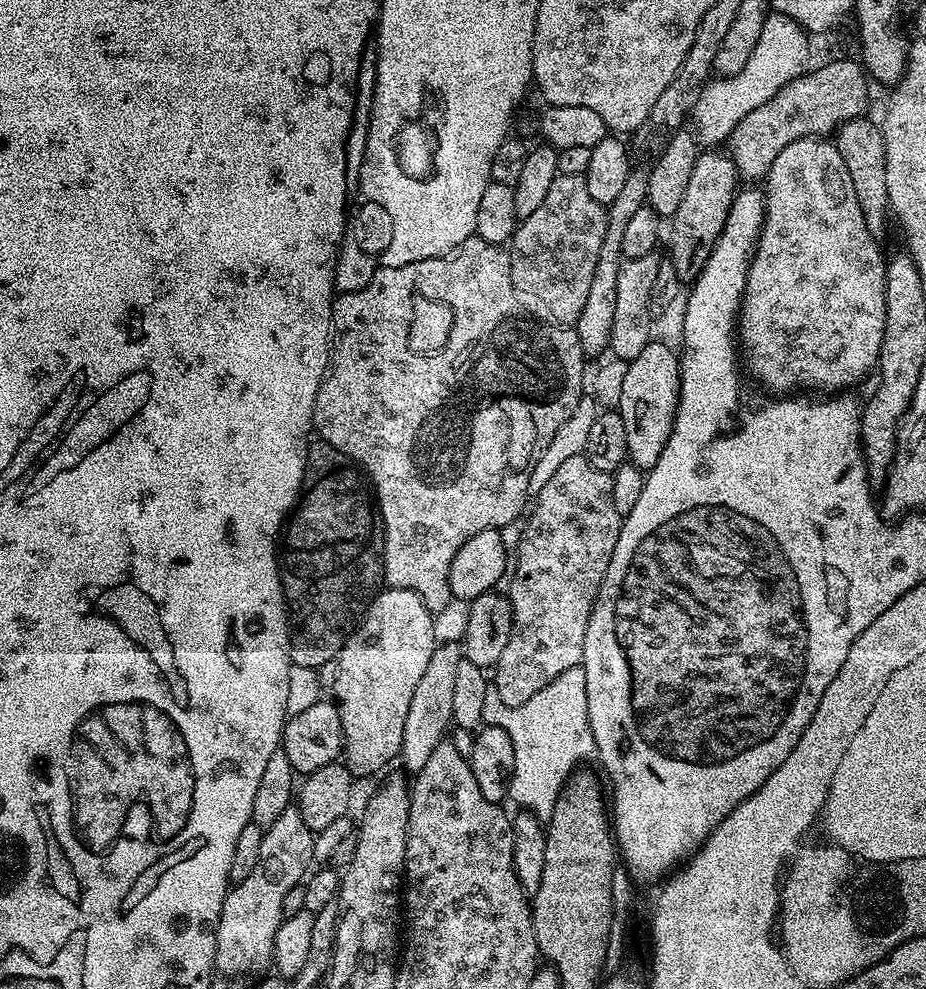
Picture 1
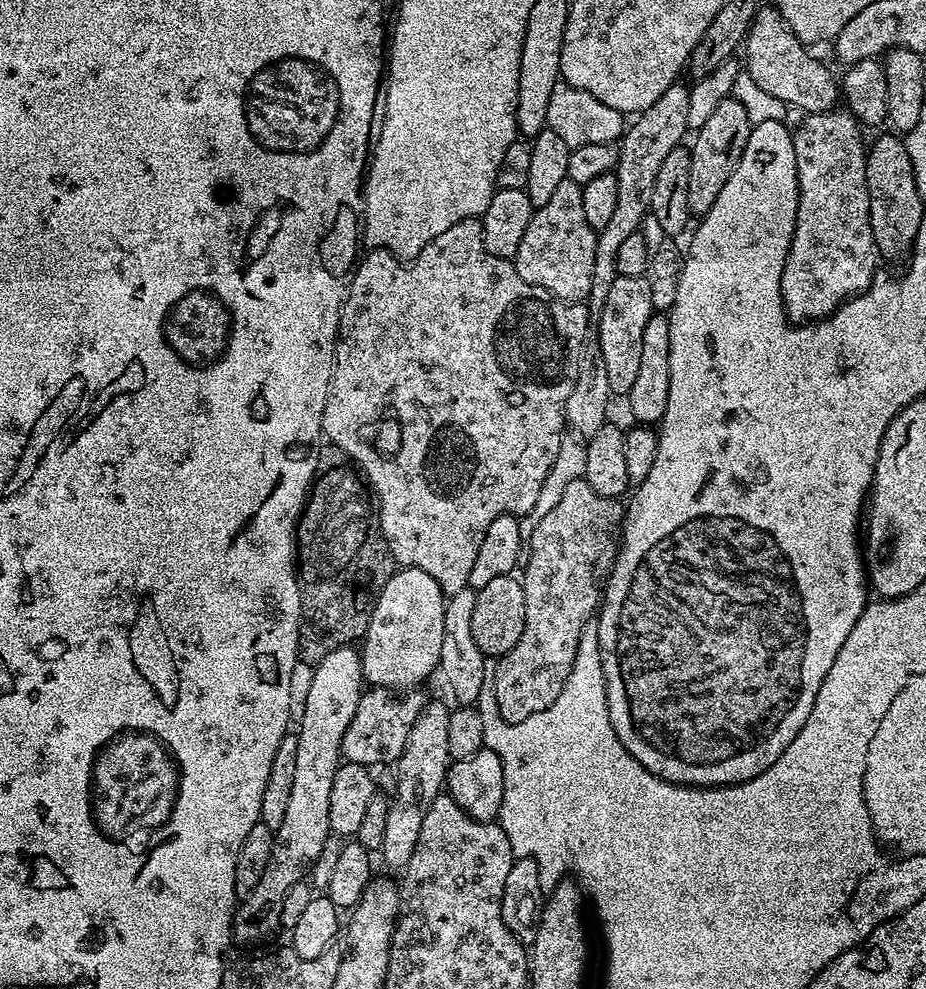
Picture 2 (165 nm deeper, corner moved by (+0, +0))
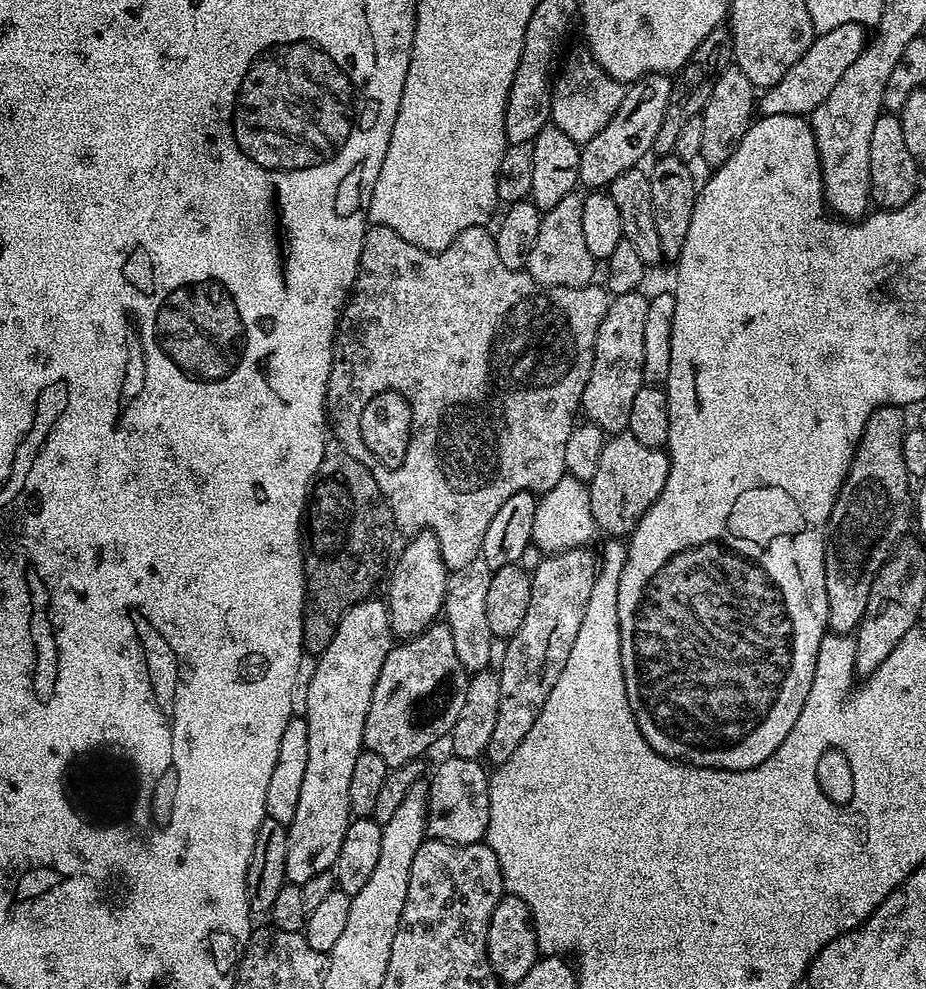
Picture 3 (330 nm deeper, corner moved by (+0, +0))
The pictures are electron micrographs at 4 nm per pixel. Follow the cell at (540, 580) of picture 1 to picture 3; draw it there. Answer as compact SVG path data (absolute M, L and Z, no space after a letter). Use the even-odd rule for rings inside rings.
M581 546L545 555L536 572L534 568L531 573L532 589L526 618L517 632L507 637L505 644L508 645L498 667L498 726L494 726L486 753L487 759L493 760L493 765L503 764L510 754L514 754L514 750L518 750L518 746L522 746L522 738L530 734L534 718L538 718L550 690L554 690L554 682L558 682L558 674L562 674L566 658L570 658L570 650L574 647L574 638L578 638L582 614L586 614L586 602L590 602L590 590L594 590L598 571L597 557L592 557L588 551L587 547Z

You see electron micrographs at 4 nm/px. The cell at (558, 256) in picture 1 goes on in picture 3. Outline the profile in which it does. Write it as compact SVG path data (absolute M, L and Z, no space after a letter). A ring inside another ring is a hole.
M579 191L571 192L558 206L547 209L540 217L538 239L534 250L530 250L527 273L540 284L546 286L566 286L581 288L593 283L592 276L598 268L598 261L590 254L582 235L582 202L584 196Z

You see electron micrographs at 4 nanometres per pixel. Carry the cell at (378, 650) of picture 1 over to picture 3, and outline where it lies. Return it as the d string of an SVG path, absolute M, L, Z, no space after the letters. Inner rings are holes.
M427 530L420 531L413 540L403 545L400 554L396 565L395 560L391 565L390 575L387 577L389 588L386 603L393 637L407 638L416 636L431 624L437 623L444 610L444 595L448 589L450 570L440 557L438 538L434 538L434 534Z

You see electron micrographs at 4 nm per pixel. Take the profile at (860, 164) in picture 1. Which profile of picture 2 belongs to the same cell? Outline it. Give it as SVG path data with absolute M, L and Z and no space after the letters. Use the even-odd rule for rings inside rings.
M771 6L760 8L742 43L743 52L742 64L746 69L746 75L754 78L754 82L758 82L758 86L762 86L762 90L766 90L766 94L774 94L774 98L778 98L787 105L795 105L794 103L796 103L801 108L801 113L831 112L839 105L836 103L841 103L842 88L837 77L835 80L831 70L822 61L815 60L808 53L811 52L809 45L802 43L798 34L794 34L794 30L790 30L790 22L786 22L786 18L782 18L778 9Z

